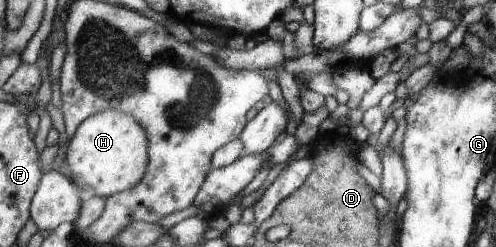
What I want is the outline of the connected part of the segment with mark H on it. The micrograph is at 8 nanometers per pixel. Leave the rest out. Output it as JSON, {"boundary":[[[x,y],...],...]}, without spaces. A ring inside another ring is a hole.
{"boundary":[[[111,108],[92,115],[79,127],[67,152],[67,162],[73,179],[60,170],[45,171],[42,185],[34,197],[32,219],[41,231],[59,229],[65,221],[72,224],[81,217],[86,196],[111,197],[132,190],[142,181],[149,165],[149,135],[146,128],[129,112]]]}

